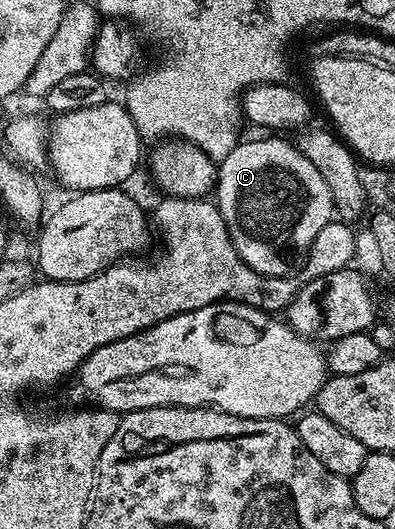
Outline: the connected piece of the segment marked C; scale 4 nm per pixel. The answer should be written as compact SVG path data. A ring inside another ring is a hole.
M284 138L245 139L237 143L230 154L219 161L214 189L214 199L226 222L234 250L238 250L242 262L246 262L250 270L263 276L293 275L314 238L318 238L322 226L334 219L332 191L326 178L318 174L318 166L301 154L295 143L288 141L287 144L280 139Z

